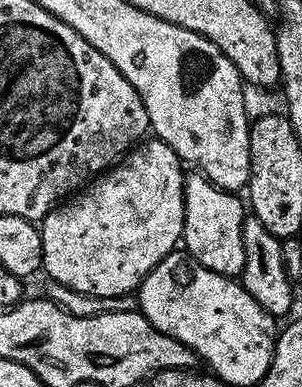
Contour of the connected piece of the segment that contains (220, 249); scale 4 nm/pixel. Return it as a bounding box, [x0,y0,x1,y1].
[182,177,248,279]

